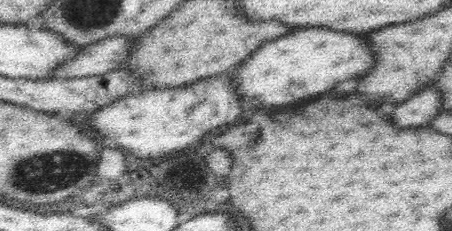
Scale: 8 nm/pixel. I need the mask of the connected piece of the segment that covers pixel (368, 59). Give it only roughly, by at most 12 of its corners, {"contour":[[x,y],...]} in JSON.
{"contour":[[308,28],[235,67],[242,102],[333,93],[376,64],[362,36]]}

